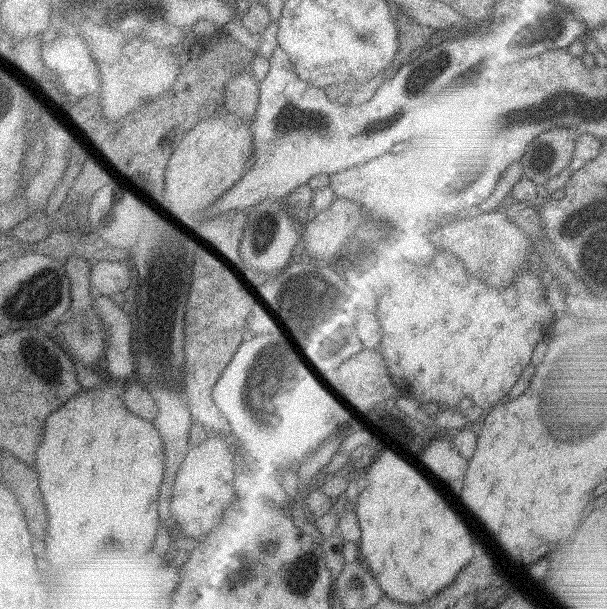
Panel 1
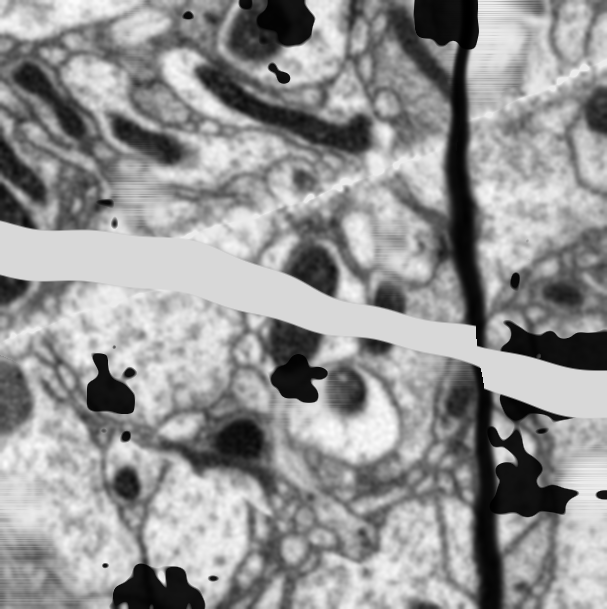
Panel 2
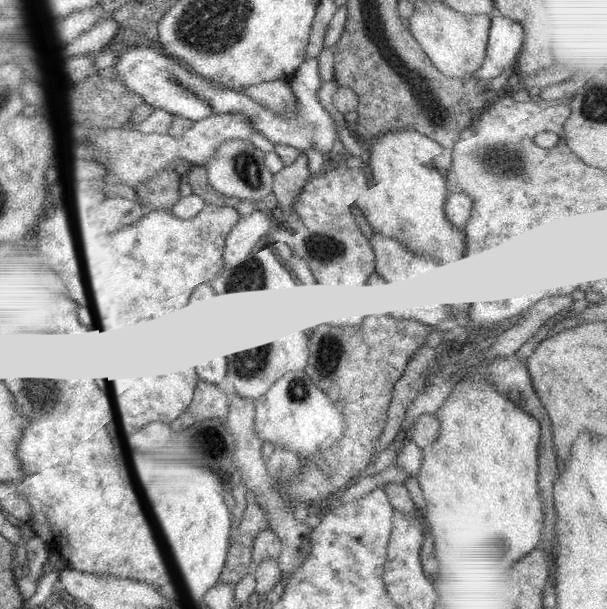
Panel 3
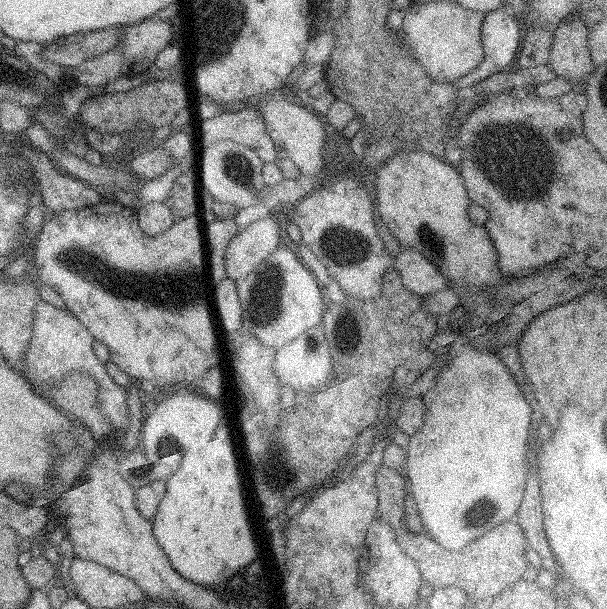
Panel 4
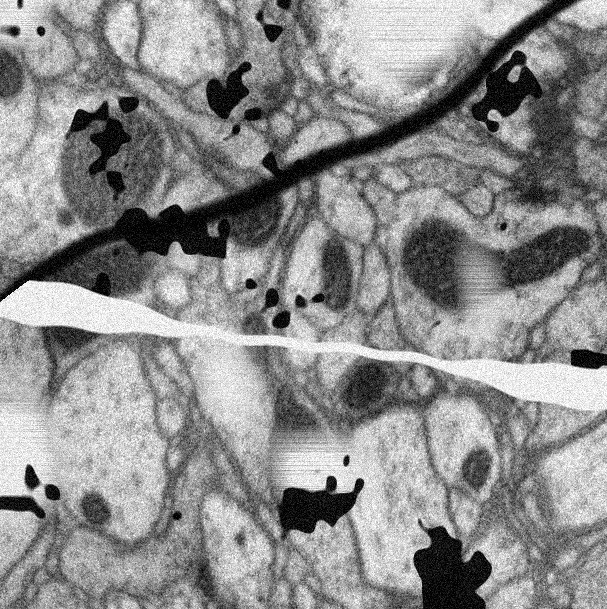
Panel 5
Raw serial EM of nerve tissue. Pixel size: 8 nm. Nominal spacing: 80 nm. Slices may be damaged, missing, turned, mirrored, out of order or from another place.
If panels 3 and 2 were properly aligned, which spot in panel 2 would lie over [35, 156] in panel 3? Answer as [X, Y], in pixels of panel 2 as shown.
[32, 178]

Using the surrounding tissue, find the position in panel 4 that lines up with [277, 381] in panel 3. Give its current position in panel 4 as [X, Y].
[298, 337]

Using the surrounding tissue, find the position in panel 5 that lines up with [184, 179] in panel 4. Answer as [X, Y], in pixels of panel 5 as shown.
[445, 154]

